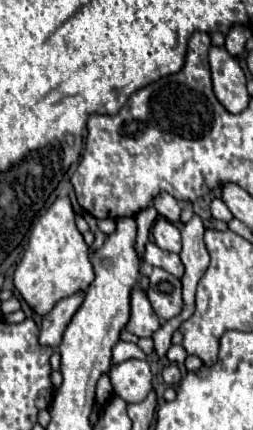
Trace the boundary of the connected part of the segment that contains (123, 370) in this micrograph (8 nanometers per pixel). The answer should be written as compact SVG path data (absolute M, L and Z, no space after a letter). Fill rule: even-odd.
M128 359L112 365L108 377L114 387L114 393L126 403L142 401L152 389L150 365L140 359Z

